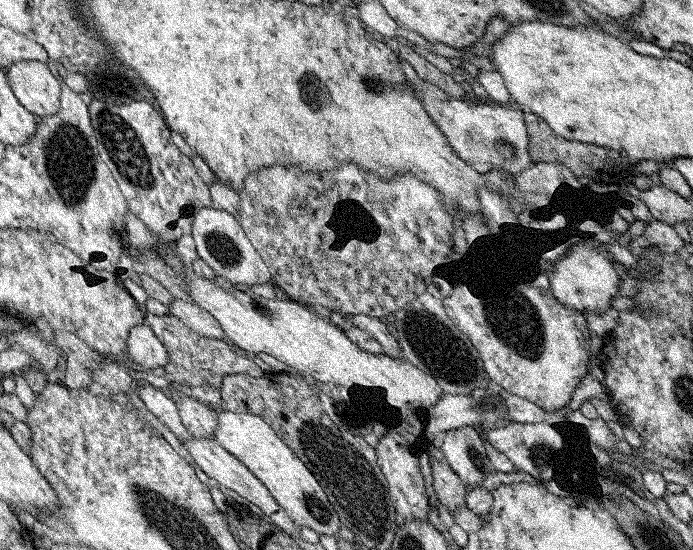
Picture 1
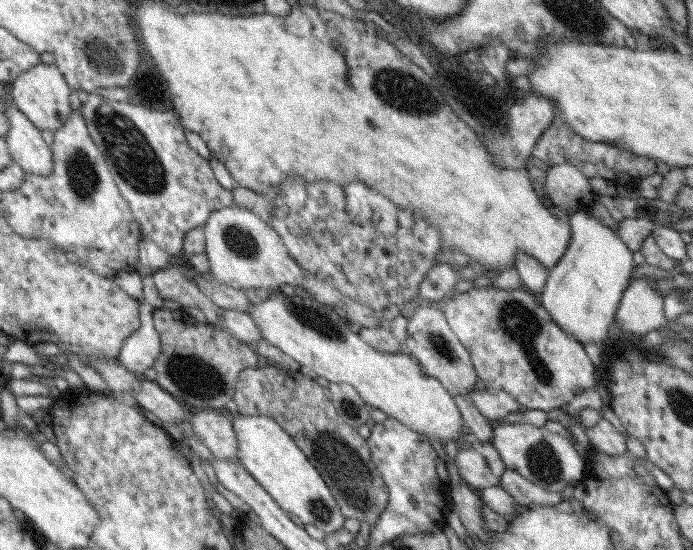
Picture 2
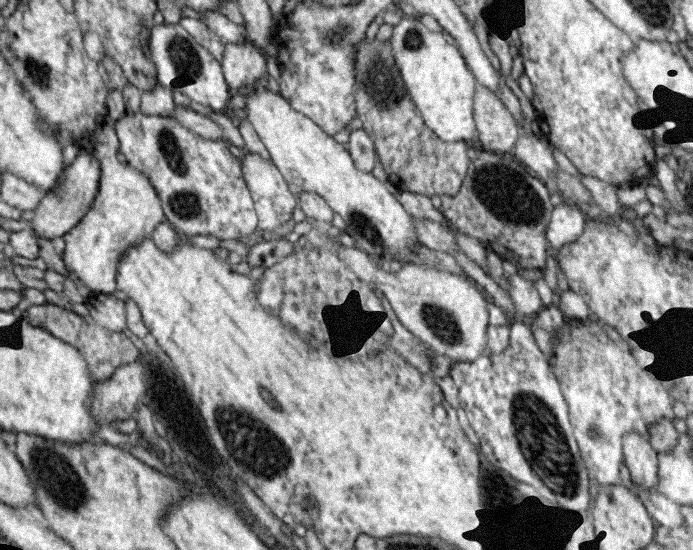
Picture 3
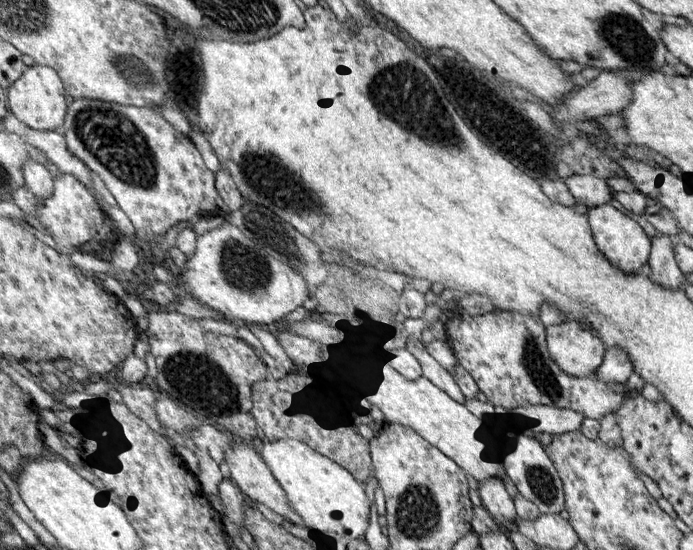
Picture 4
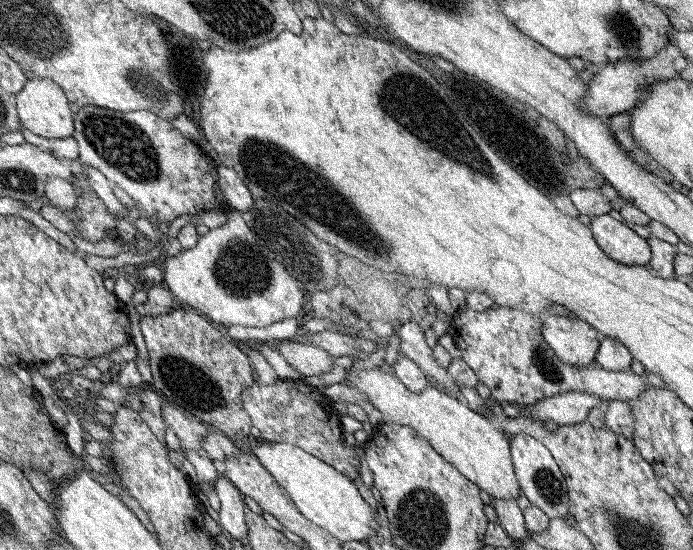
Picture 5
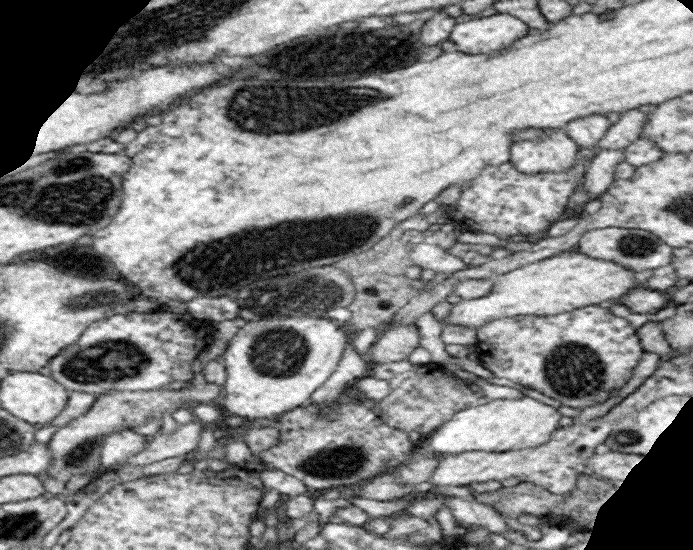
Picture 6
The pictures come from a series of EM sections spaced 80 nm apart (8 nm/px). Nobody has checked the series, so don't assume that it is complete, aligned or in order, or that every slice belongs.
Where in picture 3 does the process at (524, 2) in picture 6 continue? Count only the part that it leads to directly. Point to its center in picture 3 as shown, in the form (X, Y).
(59, 209)

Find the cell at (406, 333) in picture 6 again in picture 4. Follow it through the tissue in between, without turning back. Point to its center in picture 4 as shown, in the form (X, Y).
(300, 349)

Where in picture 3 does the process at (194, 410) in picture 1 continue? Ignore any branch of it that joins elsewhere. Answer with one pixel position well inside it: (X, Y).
(498, 130)

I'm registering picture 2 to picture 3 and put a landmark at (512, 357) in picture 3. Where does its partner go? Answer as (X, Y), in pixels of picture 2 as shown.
(176, 226)

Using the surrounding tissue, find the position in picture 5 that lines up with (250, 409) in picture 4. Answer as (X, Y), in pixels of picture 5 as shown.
(238, 408)

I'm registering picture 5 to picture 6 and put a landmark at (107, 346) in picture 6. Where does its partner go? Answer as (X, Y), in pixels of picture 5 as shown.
(137, 135)

